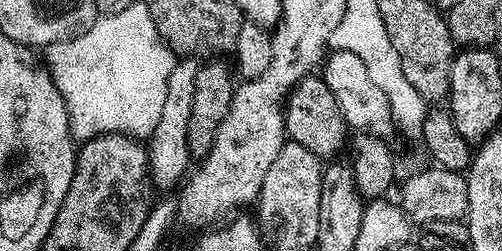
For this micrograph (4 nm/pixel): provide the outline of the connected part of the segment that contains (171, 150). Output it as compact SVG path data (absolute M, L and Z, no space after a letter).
M196 58L177 59L170 70L170 78L166 78L166 103L162 105L162 115L158 118L157 125L146 144L148 166L152 173L153 185L157 189L172 187L175 189L185 179L189 171L188 164L193 163L188 145L188 131L190 109L194 107L194 82L200 65L201 61Z

